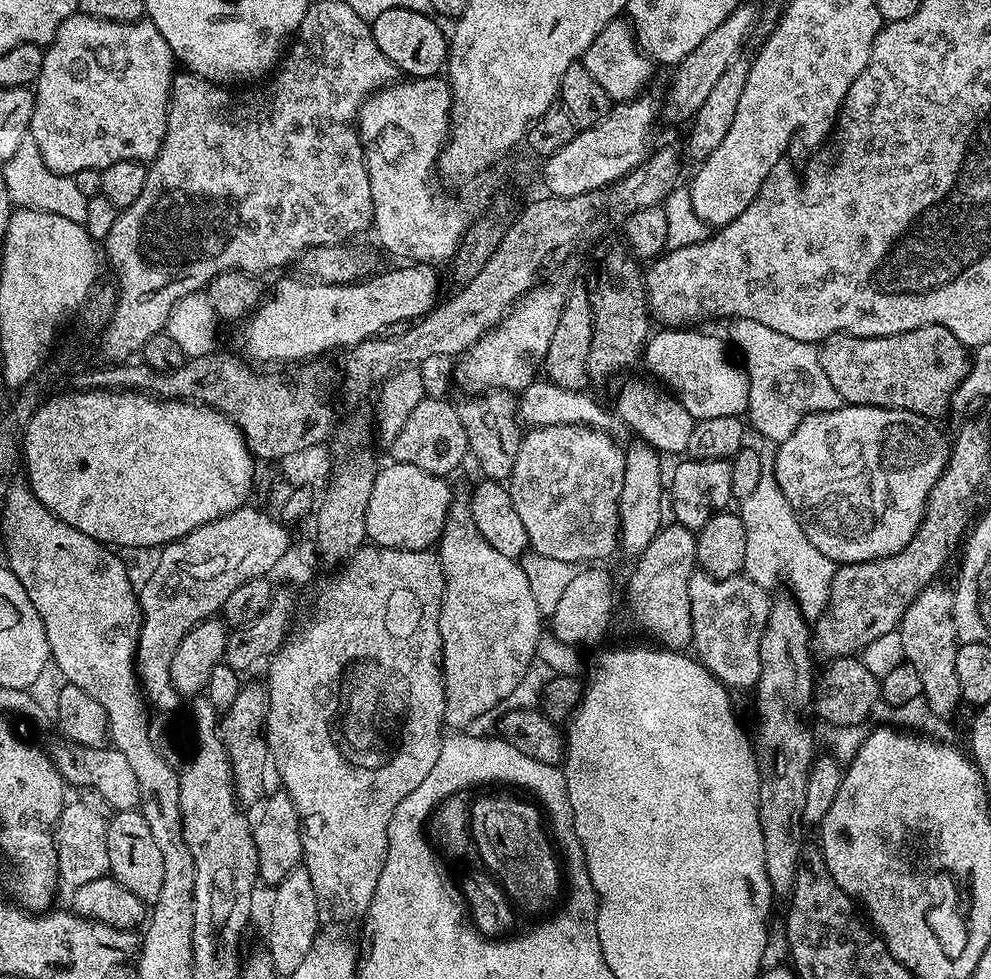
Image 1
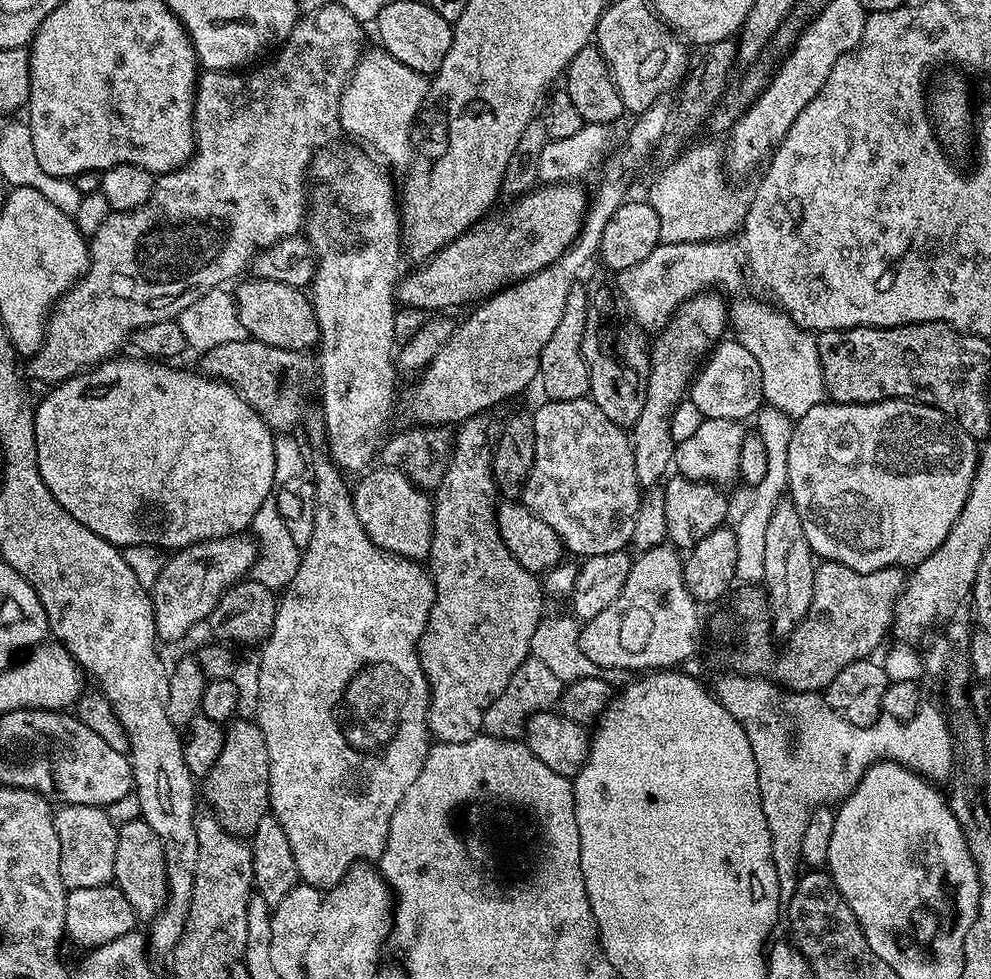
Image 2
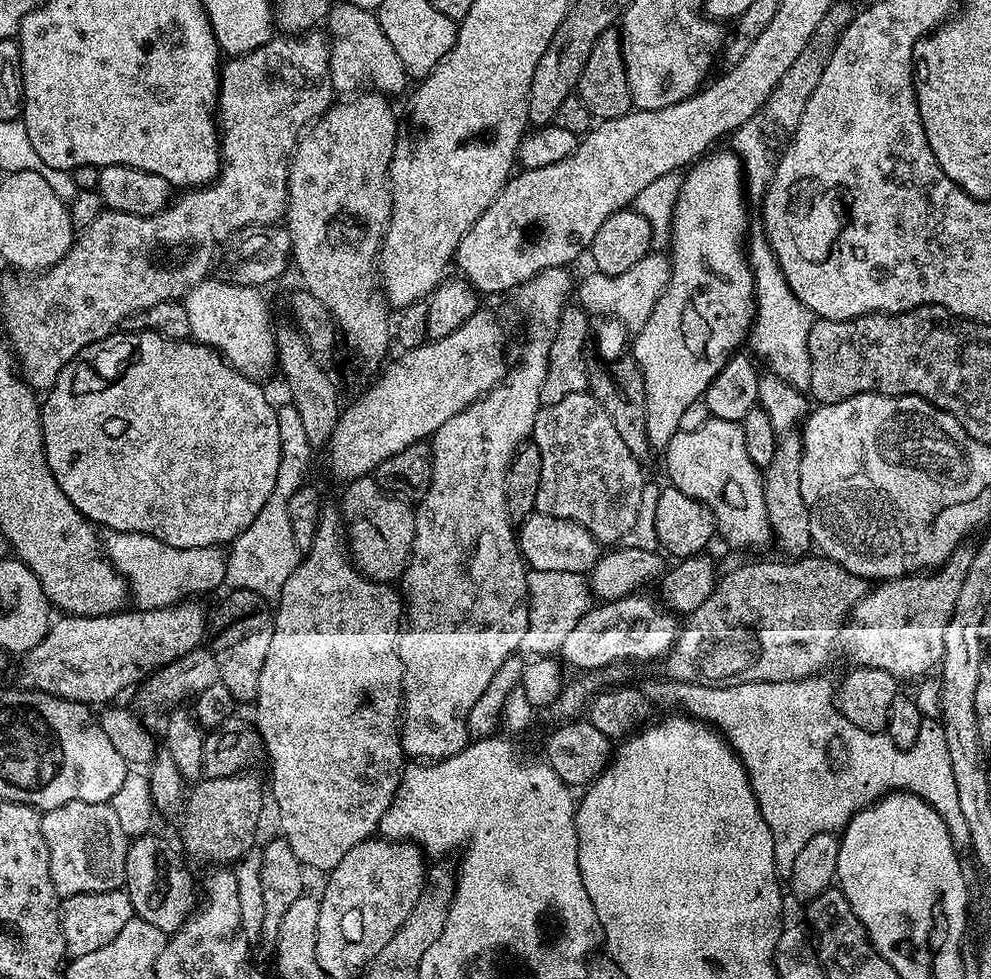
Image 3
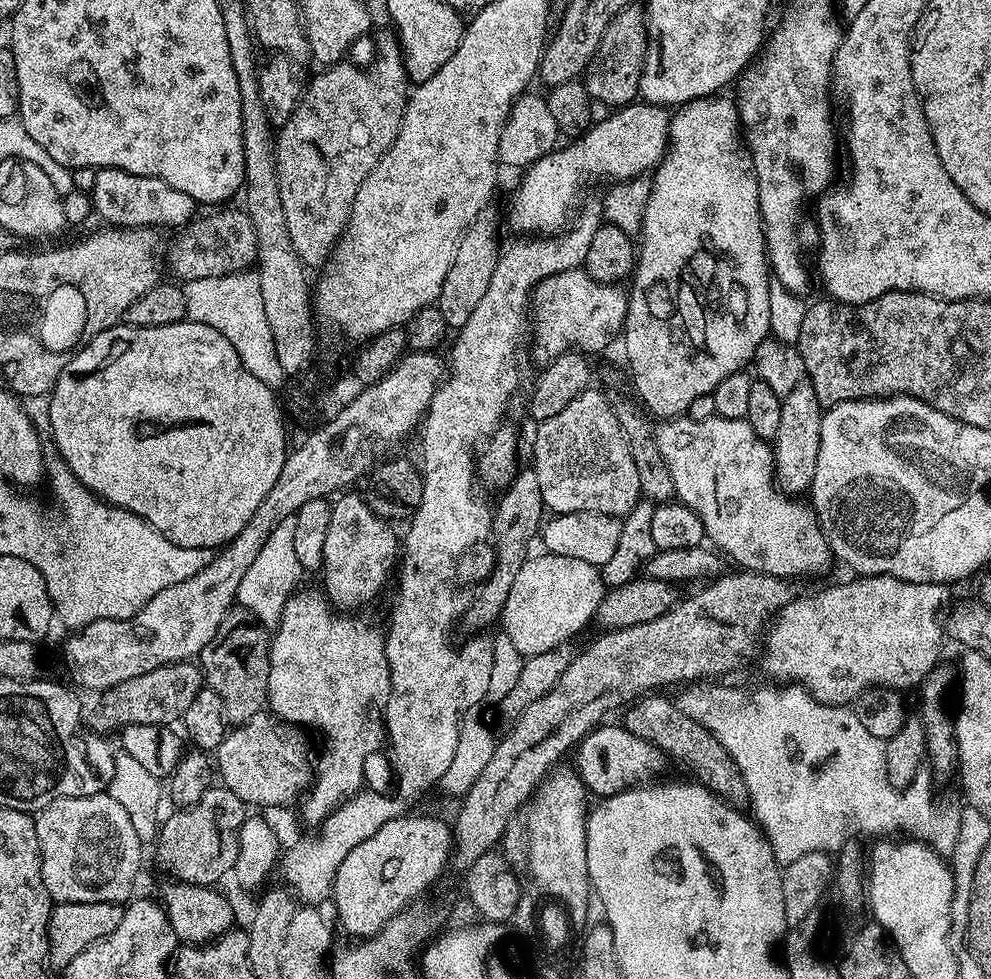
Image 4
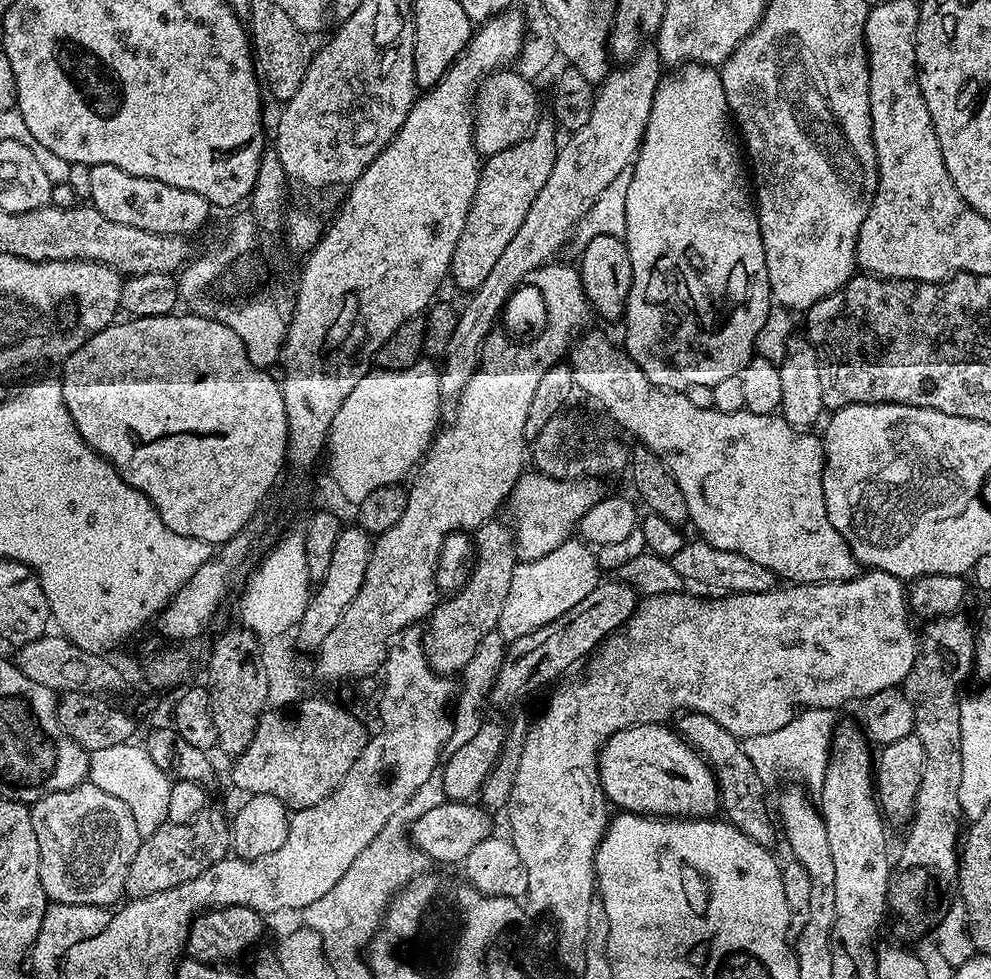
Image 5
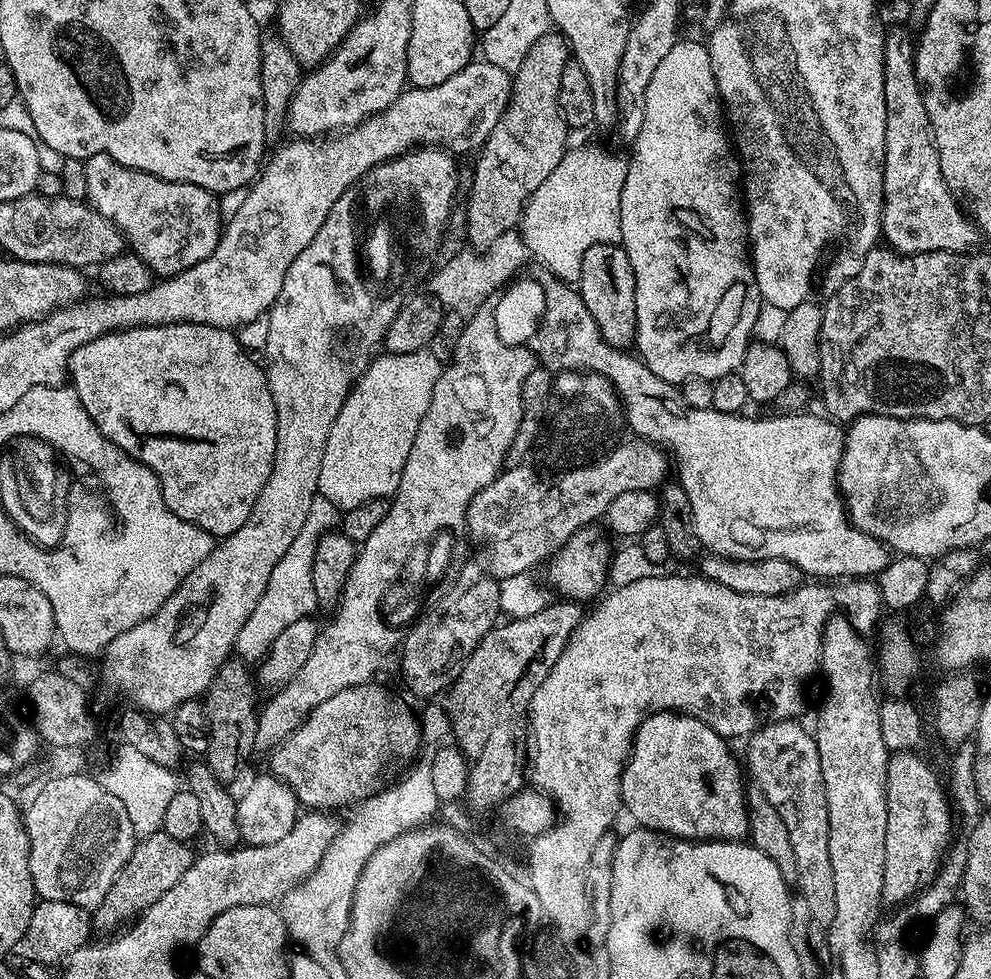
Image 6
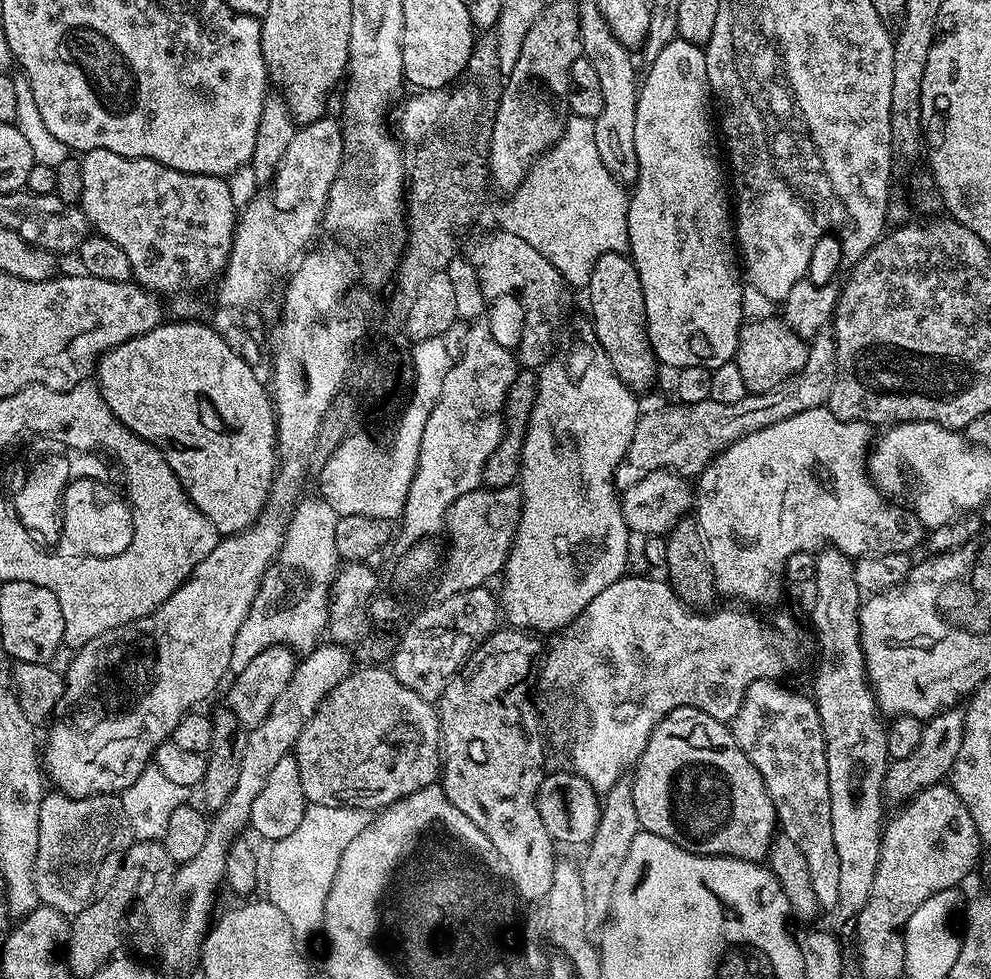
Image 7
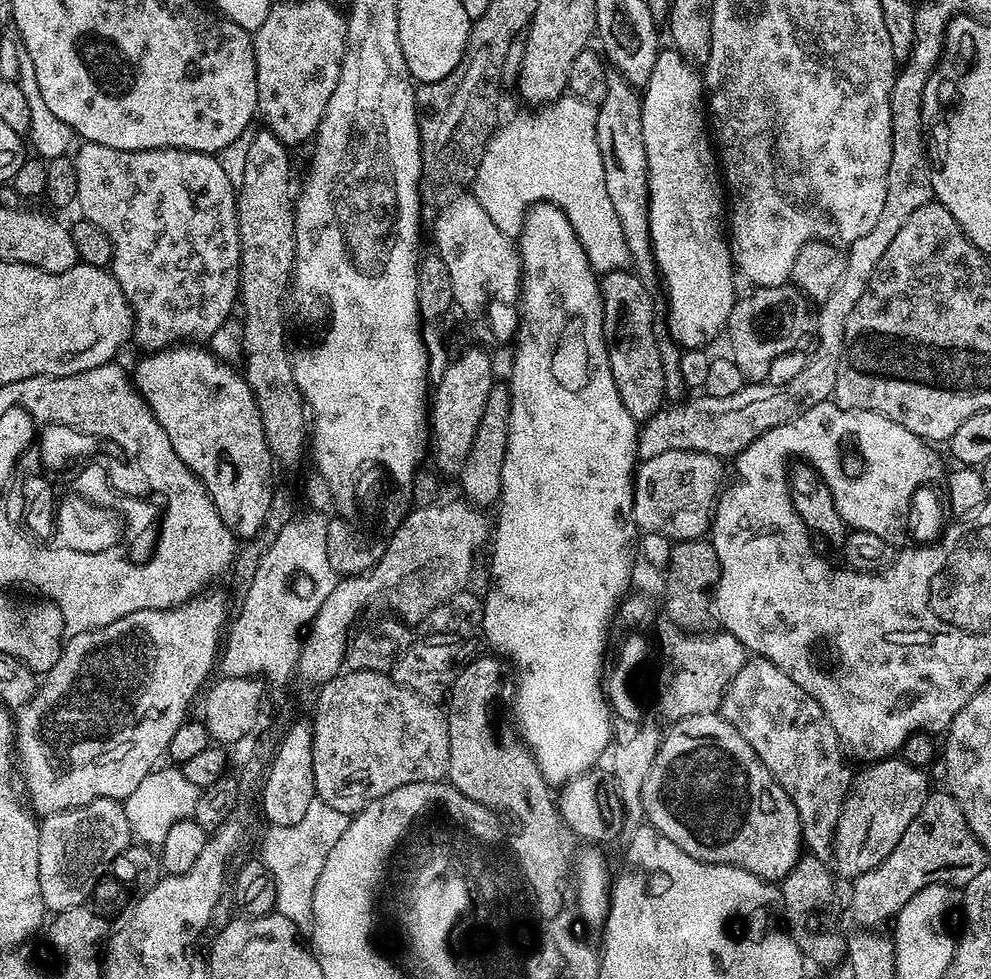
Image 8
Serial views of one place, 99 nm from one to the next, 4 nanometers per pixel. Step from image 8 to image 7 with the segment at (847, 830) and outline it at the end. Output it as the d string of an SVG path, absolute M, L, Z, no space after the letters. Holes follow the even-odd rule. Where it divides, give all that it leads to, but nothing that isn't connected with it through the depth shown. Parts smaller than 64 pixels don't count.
M955 707L932 716L925 723L918 749L907 758L889 763L884 775L884 793L887 801L903 803L906 799L912 799L922 789L941 783L951 773L959 747L962 746L962 738L965 736L964 713L963 709Z

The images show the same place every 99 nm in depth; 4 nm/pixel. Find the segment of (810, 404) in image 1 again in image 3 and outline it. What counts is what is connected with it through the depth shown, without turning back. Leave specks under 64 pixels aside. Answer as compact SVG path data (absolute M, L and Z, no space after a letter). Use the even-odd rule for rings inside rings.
M756 216L751 219L746 236L746 255L752 276L755 278L756 294L756 316L749 332L748 344L752 346L753 350L751 349L751 351L755 354L755 357L757 359L760 357L766 362L769 367L767 369L773 375L782 378L793 388L806 390L810 382L809 336L816 318L804 303L798 301L797 295L790 290L785 275L782 274L777 258L773 254L772 247L765 236L761 217Z

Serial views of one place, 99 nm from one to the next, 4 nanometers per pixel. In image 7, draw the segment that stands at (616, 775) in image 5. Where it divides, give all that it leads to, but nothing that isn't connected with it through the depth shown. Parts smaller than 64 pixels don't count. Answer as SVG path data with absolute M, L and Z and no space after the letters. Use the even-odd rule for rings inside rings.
M675 708L656 725L650 734L650 738L646 742L646 750L642 750L640 759L634 765L635 772L636 776L631 777L632 797L634 798L634 810L638 813L638 822L643 831L673 840L678 846L699 856L733 856L739 860L755 860L757 862L763 861L767 857L773 839L778 832L776 807L766 790L766 782L762 782L762 774L758 774L754 762L750 762L750 758L743 753L736 737L733 736L731 727L725 721L716 720L710 714L700 712L696 708Z

